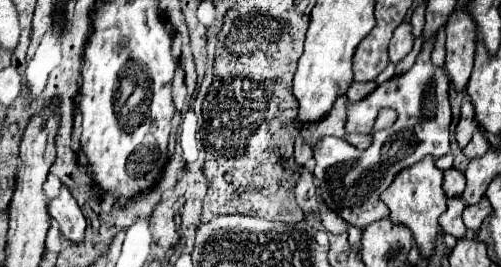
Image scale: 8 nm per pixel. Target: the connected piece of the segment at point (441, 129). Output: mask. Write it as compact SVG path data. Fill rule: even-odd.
M429 37L423 47L421 53L417 55L415 65L403 73L403 75L395 75L393 79L385 81L383 85L379 85L371 95L367 95L365 99L351 103L349 105L349 113L347 113L347 133L361 133L361 135L373 135L373 143L359 151L355 145L347 143L341 137L325 137L323 141L317 143L315 147L315 169L313 175L319 183L319 189L323 193L323 199L327 203L327 207L331 211L335 211L339 217L343 217L347 223L357 225L361 229L365 229L369 223L373 223L375 219L383 219L387 215L387 209L383 207L379 195L383 189L387 189L391 185L391 179L403 171L405 167L411 167L413 163L421 161L425 155L433 155L435 159L445 155L449 151L449 127L451 127L451 105L449 105L449 77L445 73L443 67L433 65L431 61L431 51L435 47L435 39ZM381 107L393 107L399 115L397 123L389 129L383 131L373 131L373 123L377 119L377 113Z

